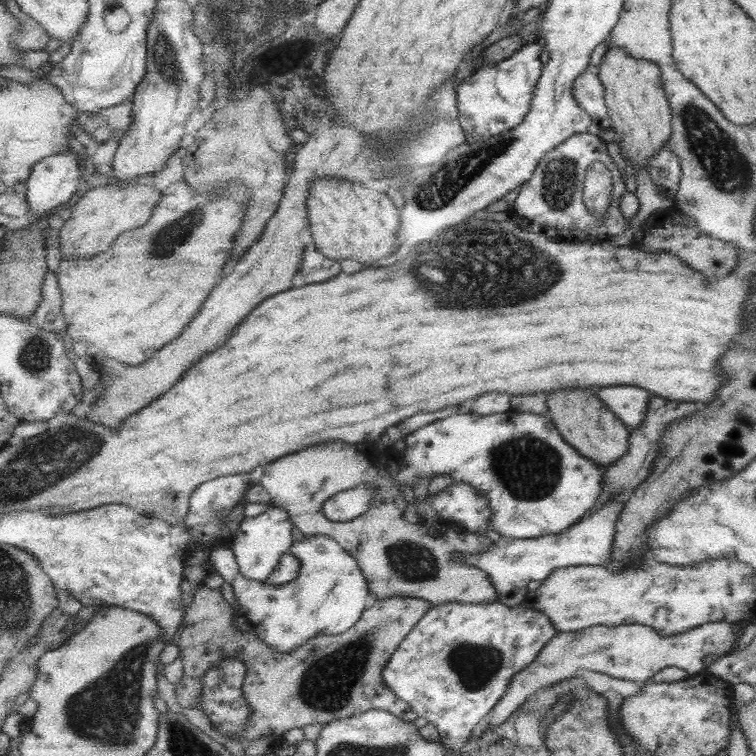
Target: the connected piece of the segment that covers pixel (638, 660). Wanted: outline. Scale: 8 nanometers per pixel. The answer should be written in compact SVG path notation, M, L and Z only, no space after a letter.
M723 621L705 623L680 632L677 636L662 635L655 628L641 624L616 627L597 625L575 632L560 632L545 645L540 655L528 667L513 677L508 693L496 704L475 735L481 735L481 732L492 726L504 724L515 717L517 710L521 709L529 696L538 692L539 688L553 686L561 680L573 678L582 668L633 682L653 679L658 672L668 666L680 668L688 675L694 675L707 670L704 666L705 655L715 655L719 658L719 655L731 652L737 636L738 628L732 626L732 623Z

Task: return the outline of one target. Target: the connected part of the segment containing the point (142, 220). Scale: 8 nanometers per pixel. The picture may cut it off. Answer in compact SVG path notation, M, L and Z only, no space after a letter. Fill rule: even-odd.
M136 184L133 190L123 193L106 193L103 188L92 188L87 191L71 208L71 216L59 230L59 250L62 260L91 258L112 249L113 243L120 234L133 230L148 223L152 218L157 204L162 200L162 192L149 184Z

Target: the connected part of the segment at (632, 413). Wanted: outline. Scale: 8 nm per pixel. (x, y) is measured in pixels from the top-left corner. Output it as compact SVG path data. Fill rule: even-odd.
M627 385L601 388L597 394L631 430L639 427L646 420L649 401L653 395L643 388Z

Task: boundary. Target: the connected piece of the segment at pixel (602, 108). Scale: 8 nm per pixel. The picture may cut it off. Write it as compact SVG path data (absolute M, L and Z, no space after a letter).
M589 65L576 80L574 93L578 103L592 116L601 128L612 128L610 110L606 104L605 87L599 78L599 67Z

